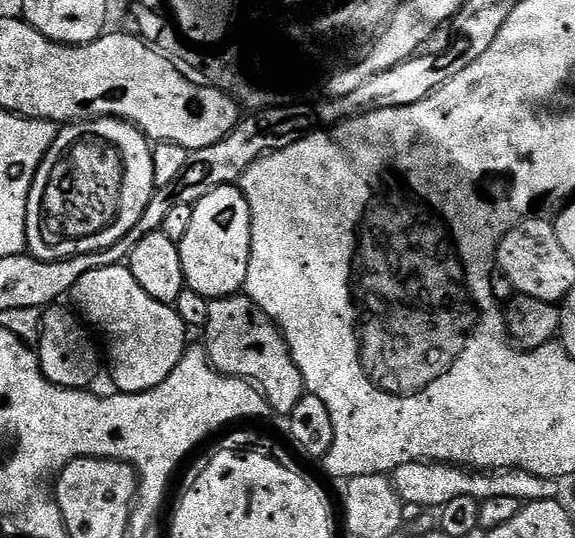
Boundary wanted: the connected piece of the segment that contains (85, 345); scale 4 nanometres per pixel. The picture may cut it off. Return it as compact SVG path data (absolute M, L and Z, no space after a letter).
M49 306L40 313L40 332L35 341L35 351L37 360L41 363L41 372L59 388L92 389L92 384L97 380L97 371L100 368L102 371L103 368L102 353L101 356L97 353L97 348L89 337L90 329L82 323L78 313L73 310L68 312L61 307Z

